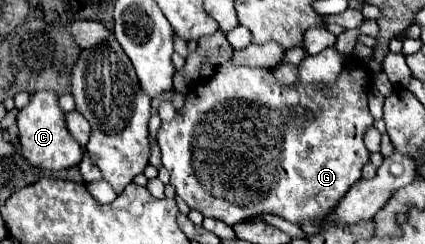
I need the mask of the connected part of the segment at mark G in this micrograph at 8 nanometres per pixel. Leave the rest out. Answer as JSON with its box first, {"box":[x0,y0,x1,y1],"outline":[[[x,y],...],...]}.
{"box":[158,61,374,225],"outline":[[[226,61],[224,65],[218,65],[214,69],[214,75],[208,77],[208,81],[204,79],[186,95],[184,107],[176,111],[176,117],[172,121],[164,121],[160,131],[158,131],[158,145],[162,149],[162,163],[170,171],[170,183],[176,187],[176,193],[188,203],[190,209],[198,209],[204,217],[214,217],[214,219],[220,219],[228,225],[236,225],[240,221],[248,221],[248,219],[254,219],[254,217],[266,215],[266,213],[278,215],[278,217],[286,219],[294,225],[302,225],[302,223],[320,225],[326,219],[330,219],[330,215],[334,213],[340,199],[362,177],[362,167],[370,159],[370,153],[362,141],[364,131],[374,123],[374,117],[368,111],[368,87],[370,87],[370,73],[368,73],[368,69],[362,67],[361,63],[344,67],[342,73],[338,75],[338,79],[328,89],[318,89],[312,85],[306,87],[304,83],[282,85],[274,77],[272,69],[266,69],[266,67],[254,67],[252,69],[246,65],[236,65],[234,61]]]}

